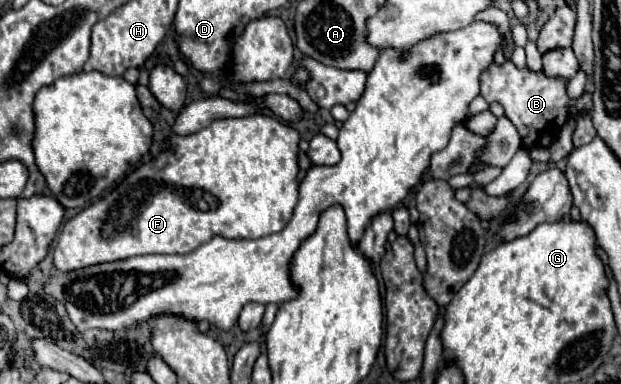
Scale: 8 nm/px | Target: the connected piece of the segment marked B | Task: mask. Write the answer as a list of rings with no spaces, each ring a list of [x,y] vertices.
[[[504,61],[504,65],[492,63],[492,67],[488,67],[488,71],[484,71],[484,75],[480,77],[480,95],[488,103],[496,101],[504,107],[506,117],[514,123],[522,137],[524,149],[550,147],[568,123],[572,109],[578,111],[576,127],[572,133],[574,147],[582,147],[596,137],[596,129],[592,125],[592,93],[584,91],[578,99],[572,99],[568,95],[568,83],[564,83],[564,79],[548,77],[544,75],[544,71],[532,71],[528,67],[518,69],[512,61]]]

